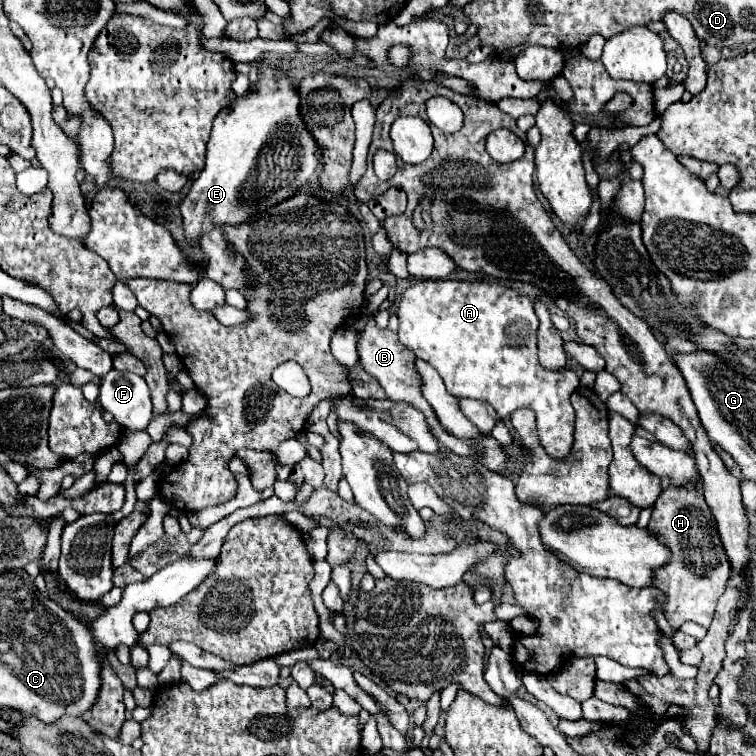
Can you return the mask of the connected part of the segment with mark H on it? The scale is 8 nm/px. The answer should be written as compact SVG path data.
M669 487L663 490L652 508L649 526L673 552L671 562L655 570L653 578L653 584L669 598L665 618L673 628L679 628L687 620L709 626L713 620L717 598L723 594L729 580L731 566L723 546L719 544L715 520L709 506L705 504L703 494L683 488Z

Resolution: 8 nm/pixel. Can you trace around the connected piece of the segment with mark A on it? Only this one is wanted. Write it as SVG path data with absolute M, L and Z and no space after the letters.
M417 280L415 284L411 284L401 300L399 300L399 310L397 310L397 316L399 316L399 340L403 342L405 348L411 348L411 352L415 352L417 358L423 358L425 362L429 362L437 372L439 376L443 378L447 390L457 396L457 398L475 398L475 400L483 400L487 404L491 404L497 414L505 420L509 418L511 412L515 412L517 408L531 408L536 415L537 430L539 438L541 438L541 444L543 448L555 456L555 458L563 458L569 454L569 448L571 448L571 438L573 438L573 432L575 428L575 411L571 405L571 395L579 388L580 379L573 370L559 370L559 372L551 372L551 370L543 370L543 366L539 364L539 358L537 358L537 326L539 326L539 320L535 316L535 310L533 310L533 302L529 300L529 296L523 296L519 294L517 290L505 286L505 284L499 284L499 282L463 282L463 280Z

